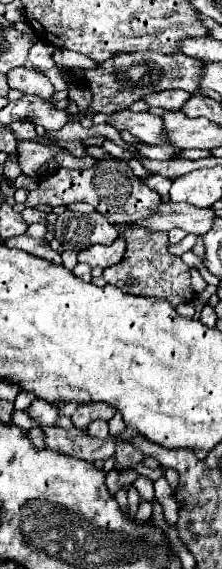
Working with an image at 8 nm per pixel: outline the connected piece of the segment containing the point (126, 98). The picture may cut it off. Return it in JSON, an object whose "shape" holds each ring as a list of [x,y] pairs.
{"shape":[[[132,52],[132,54],[114,54],[112,58],[100,62],[92,70],[82,70],[82,82],[86,90],[92,92],[92,110],[96,114],[112,114],[116,110],[128,108],[146,94],[160,90],[186,90],[190,94],[198,92],[198,76],[202,66],[198,60],[184,54],[162,54],[162,52]]]}

